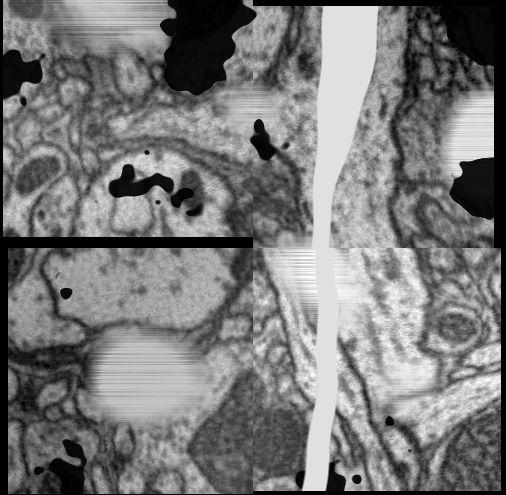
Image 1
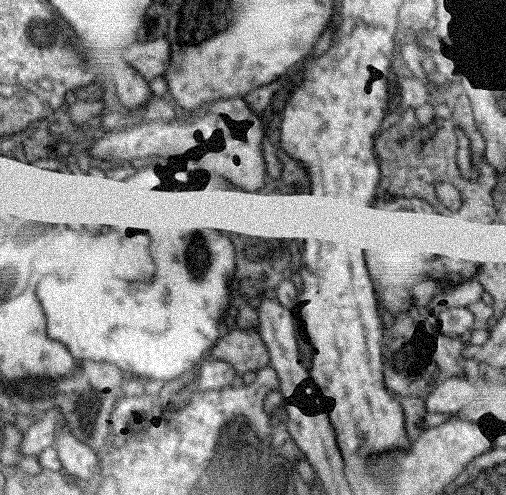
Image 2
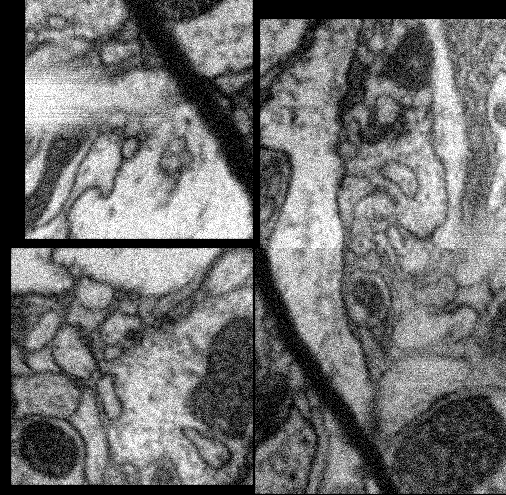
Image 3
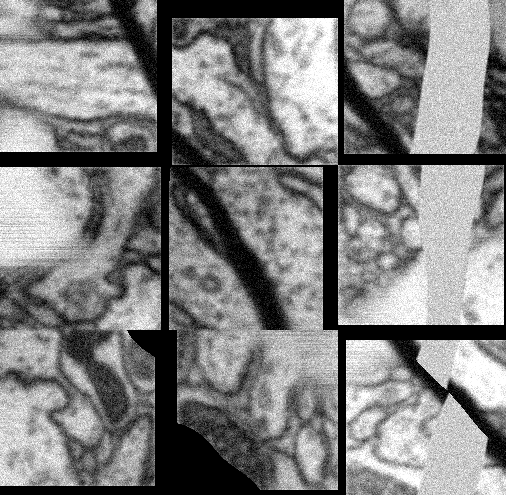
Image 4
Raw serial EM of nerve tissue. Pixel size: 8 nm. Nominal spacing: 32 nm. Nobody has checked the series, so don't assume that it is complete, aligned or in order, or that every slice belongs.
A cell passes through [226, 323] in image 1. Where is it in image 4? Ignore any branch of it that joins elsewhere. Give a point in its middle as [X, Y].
[368, 15]

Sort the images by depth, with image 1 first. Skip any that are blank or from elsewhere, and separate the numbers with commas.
1, 2, 3, 4

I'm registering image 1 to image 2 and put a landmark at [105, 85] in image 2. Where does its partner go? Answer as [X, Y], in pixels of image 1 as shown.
[100, 63]

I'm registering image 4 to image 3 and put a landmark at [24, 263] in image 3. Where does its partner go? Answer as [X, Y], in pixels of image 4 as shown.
[21, 346]

